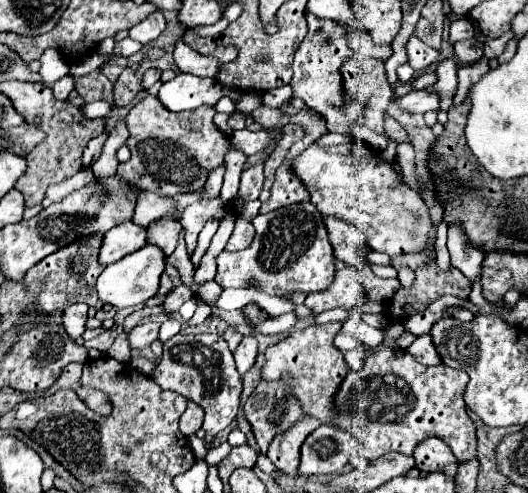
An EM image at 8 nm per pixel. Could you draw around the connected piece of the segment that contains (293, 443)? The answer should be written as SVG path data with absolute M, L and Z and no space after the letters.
M308 415L302 417L302 421L298 421L292 429L288 429L286 433L278 435L270 449L268 449L268 459L274 463L276 469L280 469L282 473L290 475L290 477L298 477L298 459L300 459L300 447L306 439L306 435L310 435L320 423Z

